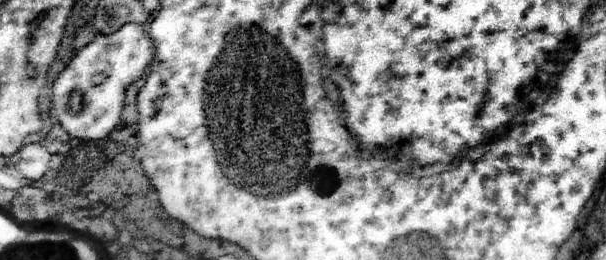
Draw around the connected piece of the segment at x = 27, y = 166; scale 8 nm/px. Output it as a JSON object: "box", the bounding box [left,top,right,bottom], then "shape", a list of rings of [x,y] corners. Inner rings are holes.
{"box":[17,143,43,181],"shape":[[[37,143],[33,145],[25,145],[19,151],[19,161],[17,161],[17,169],[19,173],[29,179],[29,181],[37,181],[43,177],[43,147],[39,147]]]}

